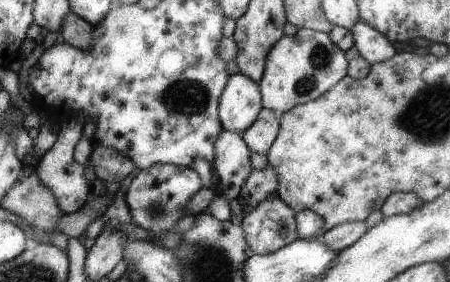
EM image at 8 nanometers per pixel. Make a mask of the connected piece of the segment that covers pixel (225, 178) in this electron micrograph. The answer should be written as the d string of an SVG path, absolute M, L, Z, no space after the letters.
M222 130L221 136L217 139L217 156L213 163L215 168L216 177L220 187L222 187L221 196L226 201L232 201L232 199L238 199L241 194L242 186L245 185L246 180L252 173L252 163L250 163L251 149L246 143L242 134L231 132L230 130Z

